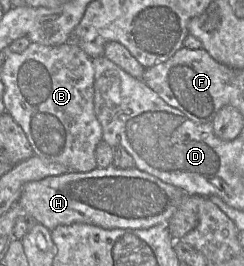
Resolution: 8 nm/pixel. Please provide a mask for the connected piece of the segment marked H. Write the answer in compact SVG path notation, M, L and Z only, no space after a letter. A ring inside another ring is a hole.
M111 164L89 172L67 172L30 181L23 186L17 204L49 231L57 226L76 223L104 229L148 229L167 224L185 195L188 194L182 189L164 183L135 166L121 169Z

